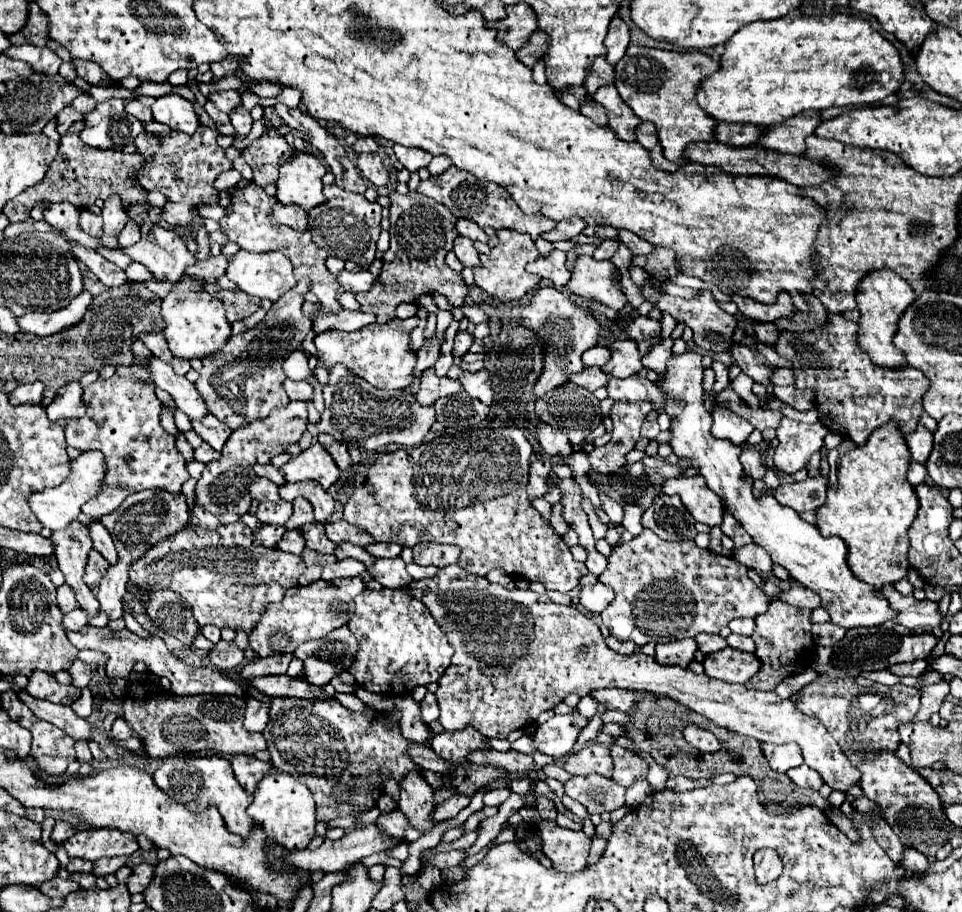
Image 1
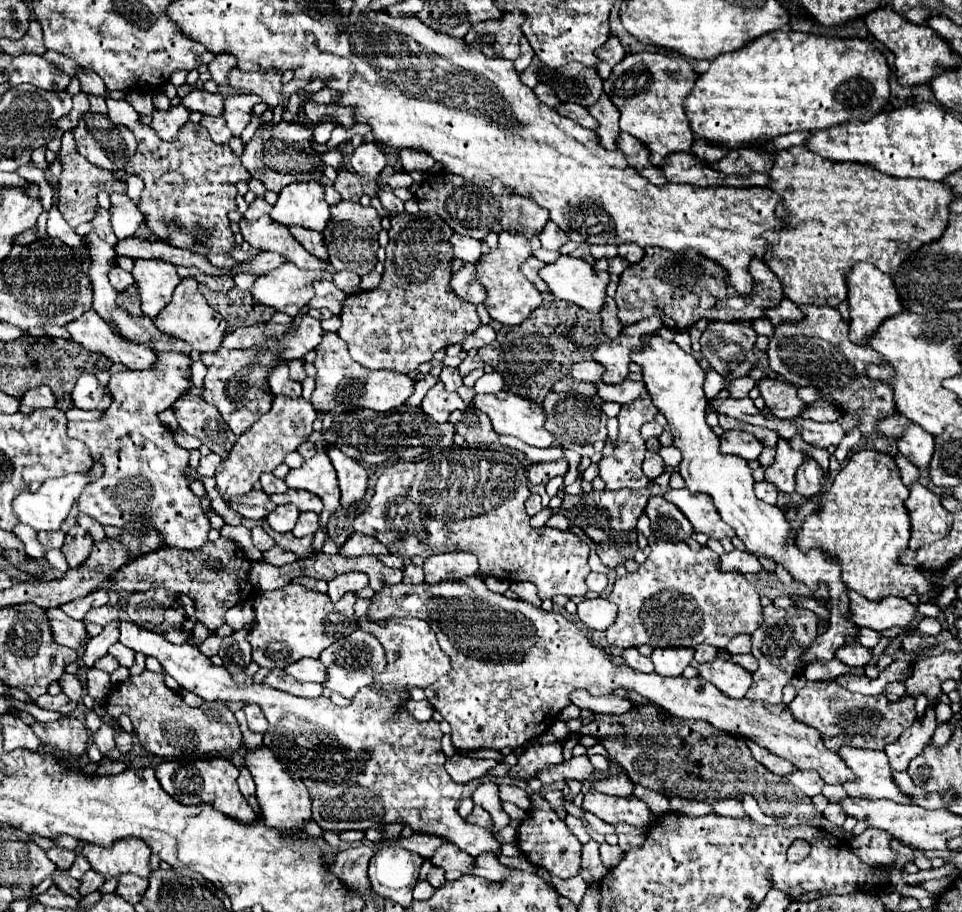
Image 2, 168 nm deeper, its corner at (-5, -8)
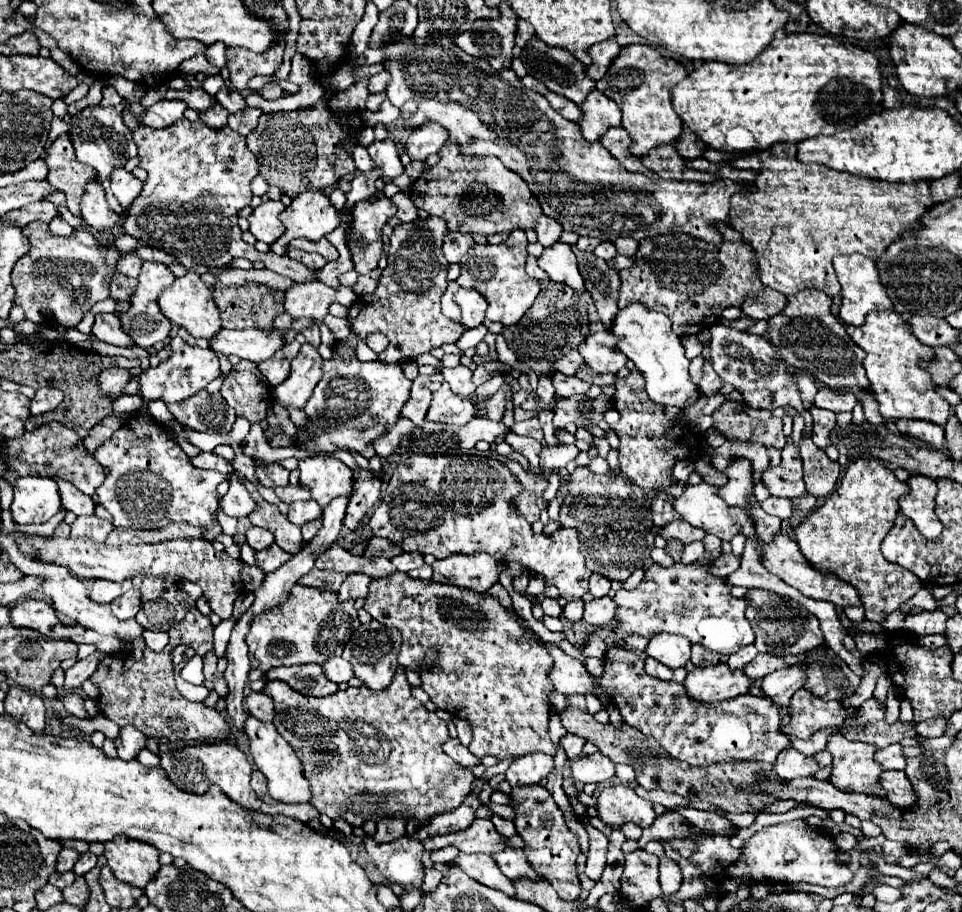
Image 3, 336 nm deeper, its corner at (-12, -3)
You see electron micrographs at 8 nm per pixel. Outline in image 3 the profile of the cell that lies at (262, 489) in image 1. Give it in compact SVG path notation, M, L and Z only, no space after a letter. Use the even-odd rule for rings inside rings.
M232 471L228 475L228 483L230 483L230 489L222 497L222 509L224 509L224 513L230 515L230 517L238 517L238 519L250 515L258 505L252 499L250 491L246 489L246 485L242 483L242 479L238 477L236 471Z

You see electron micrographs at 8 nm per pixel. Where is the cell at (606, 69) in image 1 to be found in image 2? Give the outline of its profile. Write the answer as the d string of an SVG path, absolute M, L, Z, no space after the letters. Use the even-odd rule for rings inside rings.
M533 58L531 66L535 68L539 82L547 84L561 102L575 102L587 108L595 104L603 94L603 80L593 68L587 68L579 62L551 70L549 66L543 66L543 62Z

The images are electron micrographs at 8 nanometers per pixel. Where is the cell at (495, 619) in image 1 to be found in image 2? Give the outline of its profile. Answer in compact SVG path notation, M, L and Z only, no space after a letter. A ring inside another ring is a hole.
M469 578L459 582L441 582L435 586L427 584L395 584L387 586L379 592L375 592L373 602L367 610L367 616L379 624L387 622L387 618L399 618L399 616L411 616L425 620L429 626L435 626L435 634L439 640L441 650L451 658L451 674L445 674L439 682L427 686L425 698L427 702L451 724L453 732L453 746L465 748L465 750L477 750L477 748L517 748L527 740L533 740L535 736L547 732L553 726L553 718L559 716L559 712L569 704L569 694L577 688L587 688L591 694L611 694L615 690L633 690L655 704L663 706L663 710L671 712L679 718L693 718L693 720L705 720L711 726L725 730L725 732L737 732L759 746L771 750L773 754L789 760L799 770L815 770L821 774L821 778L827 784L843 784L847 780L853 780L853 772L847 768L843 758L827 750L823 746L823 740L815 730L803 722L797 722L789 708L785 704L771 706L767 702L755 702L755 700L733 700L725 694L721 694L713 684L701 680L701 678L665 678L659 674L643 674L639 670L627 668L627 666L615 666L611 662L611 656L605 650L599 650L591 646L591 642L583 636L583 632L569 622L561 614L543 612L541 608L535 608L529 602L523 600L511 600L507 596L495 594L487 590L481 578Z

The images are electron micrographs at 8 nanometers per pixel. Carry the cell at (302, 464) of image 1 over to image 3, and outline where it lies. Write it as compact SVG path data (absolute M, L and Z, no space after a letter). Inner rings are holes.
M300 459L298 469L300 483L310 485L312 499L318 501L320 507L326 507L334 497L344 497L352 491L352 469L340 459Z

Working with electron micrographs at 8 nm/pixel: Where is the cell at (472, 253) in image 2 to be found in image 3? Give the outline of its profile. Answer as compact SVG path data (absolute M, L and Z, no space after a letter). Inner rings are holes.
M448 233L446 241L442 245L446 259L450 263L460 263L462 255L466 255L466 251L470 251L472 247L474 247L472 235L464 235L464 233Z

